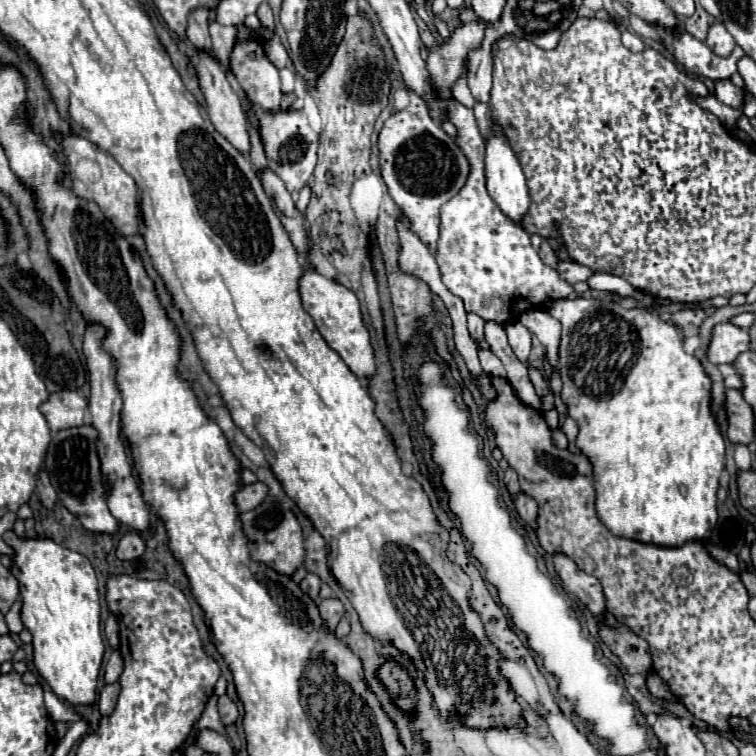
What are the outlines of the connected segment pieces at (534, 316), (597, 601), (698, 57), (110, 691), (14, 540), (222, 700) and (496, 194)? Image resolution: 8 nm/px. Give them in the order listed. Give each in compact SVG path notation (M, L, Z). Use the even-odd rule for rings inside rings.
M541 309L527 311L527 315L523 315L523 319L519 321L525 327L529 327L529 331L543 343L547 361L549 365L553 365L553 371L555 371L557 369L557 347L559 347L559 335L561 335L559 321Z
M555 555L553 563L555 563L555 571L563 581L565 591L573 593L595 617L601 617L603 613L607 613L607 599L603 595L601 583L595 577L581 571L575 565L575 561L567 559L565 555Z
M655 27L661 37L665 39L667 49L675 55L675 59L691 73L703 75L709 79L729 79L737 71L737 63L741 57L745 57L745 51L741 47L735 47L735 51L729 57L715 55L705 43L697 41L689 33L669 33L663 31L663 27Z
M119 683L107 685L107 687L101 691L101 695L99 695L99 711L101 711L101 715L109 715L109 713L113 711L117 693L119 693Z
M15 531L5 533L5 543L15 551L11 557L11 573L19 581L21 591L21 621L33 635L33 661L39 675L49 683L55 695L71 701L71 703L93 703L97 675L103 659L103 639L99 629L99 593L97 593L97 577L89 563L89 559L81 553L65 549L47 537L19 537Z
M223 695L223 697L219 697L219 701L217 701L217 709L219 709L219 715L221 715L221 721L225 723L225 725L231 725L231 723L235 723L235 719L237 719L237 715L239 715L239 711L237 711L237 705L227 697L227 695Z
M489 119L489 137L485 139L485 143L487 143L487 155L485 155L487 191L493 197L493 201L499 205L499 209L509 219L513 219L515 223L519 223L521 217L527 213L527 207L529 207L529 191L527 191L527 185L525 185L521 163L519 163L515 151L511 149L505 131L493 119Z

